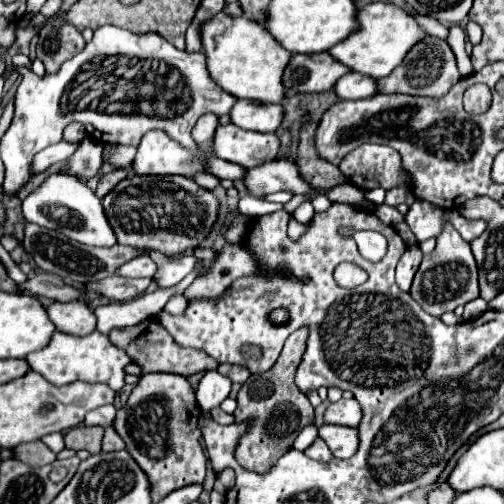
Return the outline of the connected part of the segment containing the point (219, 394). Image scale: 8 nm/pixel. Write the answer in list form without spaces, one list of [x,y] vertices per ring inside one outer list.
[[[217,370],[207,371],[197,388],[197,404],[201,406],[201,410],[209,412],[229,396],[229,390],[231,390],[229,376],[224,376]]]

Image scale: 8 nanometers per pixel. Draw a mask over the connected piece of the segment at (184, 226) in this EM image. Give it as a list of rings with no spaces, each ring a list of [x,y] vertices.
[[[129,176],[101,202],[107,222],[117,236],[117,244],[137,250],[159,250],[167,256],[201,246],[219,210],[215,194],[185,176]]]

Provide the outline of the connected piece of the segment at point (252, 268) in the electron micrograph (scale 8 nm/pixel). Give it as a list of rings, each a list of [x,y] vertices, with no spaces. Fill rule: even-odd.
[[[227,244],[217,252],[217,258],[207,274],[195,278],[195,282],[185,290],[185,298],[217,298],[233,280],[257,272],[259,264],[253,264],[253,258],[245,252],[243,244]]]

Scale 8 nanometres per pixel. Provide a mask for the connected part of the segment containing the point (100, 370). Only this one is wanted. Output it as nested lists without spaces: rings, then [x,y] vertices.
[[[97,330],[87,336],[71,336],[65,332],[53,332],[49,344],[45,348],[25,356],[25,360],[31,366],[31,370],[39,372],[55,386],[65,386],[75,380],[83,380],[83,382],[109,384],[115,392],[119,392],[123,388],[123,384],[125,384],[123,368],[131,362],[131,358],[121,348],[113,346],[111,340]]]

